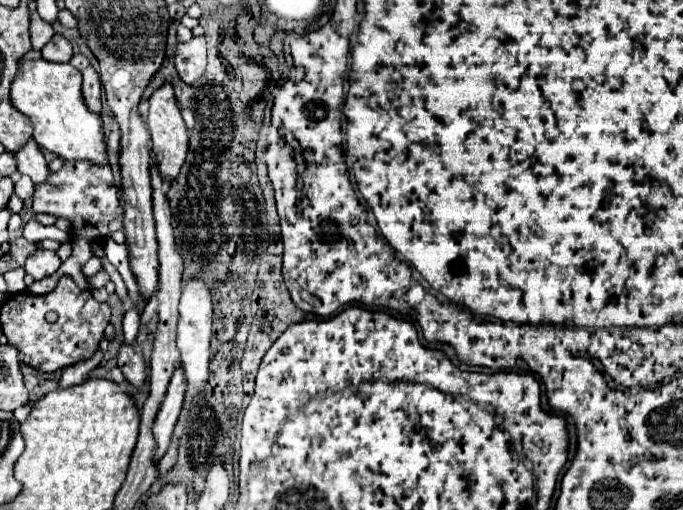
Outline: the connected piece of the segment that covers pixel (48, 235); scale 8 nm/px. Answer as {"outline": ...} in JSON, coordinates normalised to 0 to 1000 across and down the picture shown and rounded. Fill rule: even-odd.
{"outline":[[[45,429],[37,445],[34,445],[34,465],[45,476],[54,476],[54,473],[63,473],[63,469],[83,469],[83,473],[98,473],[98,457],[89,457],[81,441],[75,445],[66,445],[60,437],[54,437],[51,429]]]}

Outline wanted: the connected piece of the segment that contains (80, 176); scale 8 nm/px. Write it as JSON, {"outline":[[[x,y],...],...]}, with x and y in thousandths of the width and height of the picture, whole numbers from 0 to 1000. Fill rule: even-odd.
{"outline":[[[98,316],[89,335],[78,339],[66,359],[51,363],[51,386],[48,386],[48,414],[51,418],[69,418],[78,425],[98,429],[104,437],[101,461],[104,461],[104,480],[107,496],[98,512],[89,516],[86,531],[81,539],[72,539],[69,547],[51,551],[42,563],[42,575],[48,578],[69,578],[83,563],[83,551],[92,539],[107,543],[107,551],[122,563],[124,571],[133,571],[133,559],[127,543],[122,539],[122,520],[136,504],[136,480],[151,476],[148,465],[157,465],[157,441],[160,433],[171,429],[171,414],[177,406],[174,398],[174,371],[165,355],[165,339],[160,318],[152,324],[139,324],[130,316]]]}

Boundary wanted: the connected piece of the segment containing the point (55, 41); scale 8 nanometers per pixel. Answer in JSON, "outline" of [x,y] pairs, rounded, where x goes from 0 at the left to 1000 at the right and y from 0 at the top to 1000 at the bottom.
{"outline":[[[86,65],[78,69],[78,76],[60,96],[60,104],[63,104],[63,116],[75,124],[101,124],[107,112],[104,84]]]}

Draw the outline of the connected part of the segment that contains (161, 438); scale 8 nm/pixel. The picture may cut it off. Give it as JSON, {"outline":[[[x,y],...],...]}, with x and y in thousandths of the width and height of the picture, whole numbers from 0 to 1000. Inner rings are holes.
{"outline":[[[259,716],[259,724],[253,727],[253,739],[250,739],[245,775],[242,775],[242,782],[239,782],[239,794],[236,794],[233,810],[230,810],[227,837],[224,837],[227,865],[230,865],[227,908],[239,896],[239,888],[242,888],[245,876],[247,876],[247,861],[250,861],[253,837],[256,837],[259,818],[262,818],[262,806],[265,806],[265,798],[268,798],[271,763],[274,763],[274,751],[271,751],[271,735],[268,735],[268,720]]]}

